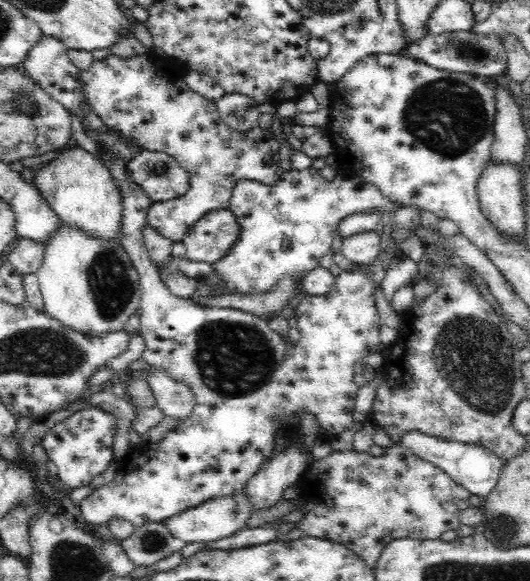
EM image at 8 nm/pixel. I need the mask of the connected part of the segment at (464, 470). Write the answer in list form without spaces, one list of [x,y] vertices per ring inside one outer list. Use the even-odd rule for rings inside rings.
[[[416,431],[406,432],[401,437],[401,445],[411,449],[424,461],[429,461],[439,467],[456,483],[463,485],[471,495],[478,495],[482,500],[495,488],[503,470],[502,459],[482,446],[444,441]]]

